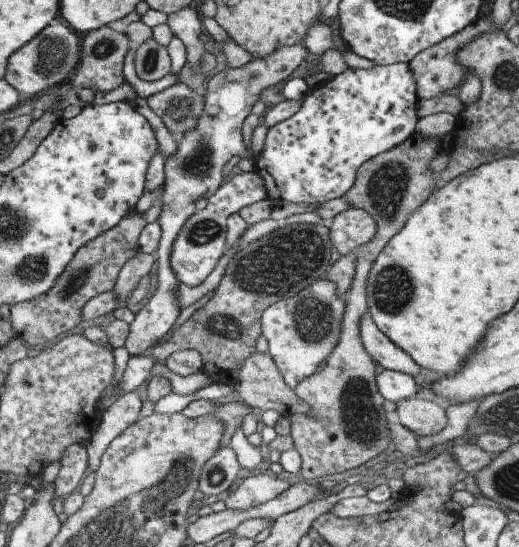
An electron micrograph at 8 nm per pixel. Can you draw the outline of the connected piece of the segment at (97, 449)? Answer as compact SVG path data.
M127 391L101 413L97 428L84 444L87 454L87 473L95 473L100 464L100 457L109 443L126 427L137 421L141 403L135 391Z

